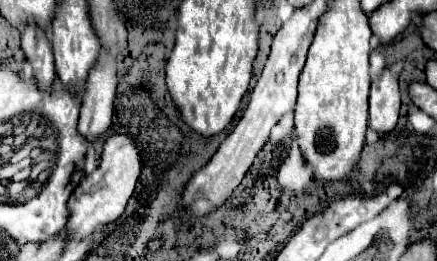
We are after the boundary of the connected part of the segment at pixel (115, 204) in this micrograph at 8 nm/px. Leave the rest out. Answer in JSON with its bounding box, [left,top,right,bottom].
[66,133,142,239]

